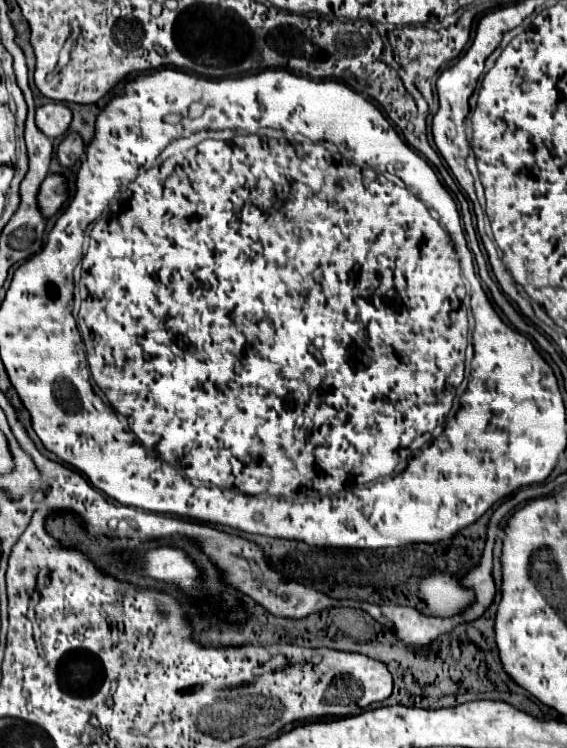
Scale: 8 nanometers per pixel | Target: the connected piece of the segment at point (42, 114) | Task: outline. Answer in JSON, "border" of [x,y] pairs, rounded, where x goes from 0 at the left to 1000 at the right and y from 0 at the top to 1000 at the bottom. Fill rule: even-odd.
{"border":[[[81,138],[63,146],[63,167],[85,180],[85,183],[106,183],[120,175],[127,162],[127,148],[113,138]]]}

